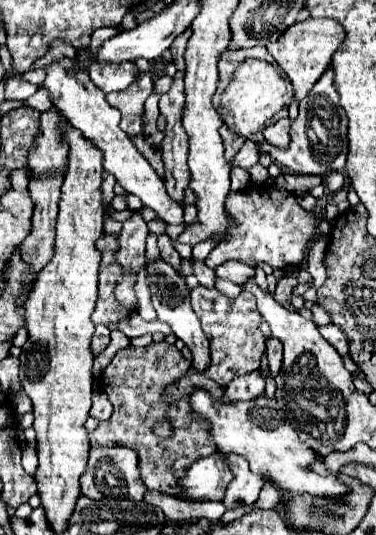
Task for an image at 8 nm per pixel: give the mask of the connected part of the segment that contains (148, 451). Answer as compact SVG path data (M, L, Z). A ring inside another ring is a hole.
M166 342L160 344L150 344L144 348L134 348L128 346L120 350L108 368L102 372L100 384L102 390L106 392L108 400L114 406L114 412L110 420L100 422L96 430L88 434L88 442L92 448L102 448L102 446L126 446L138 452L138 466L140 466L140 478L148 490L160 490L172 498L192 502L194 498L188 496L182 486L178 484L188 468L204 458L214 454L216 442L210 436L210 424L204 420L200 414L196 414L190 406L188 396L168 402L164 398L164 388L172 382L178 382L180 378L186 376L190 370L190 362L182 358L180 350L176 346L170 346ZM156 420L172 420L176 424L176 432L168 440L156 440L152 436L152 424Z

